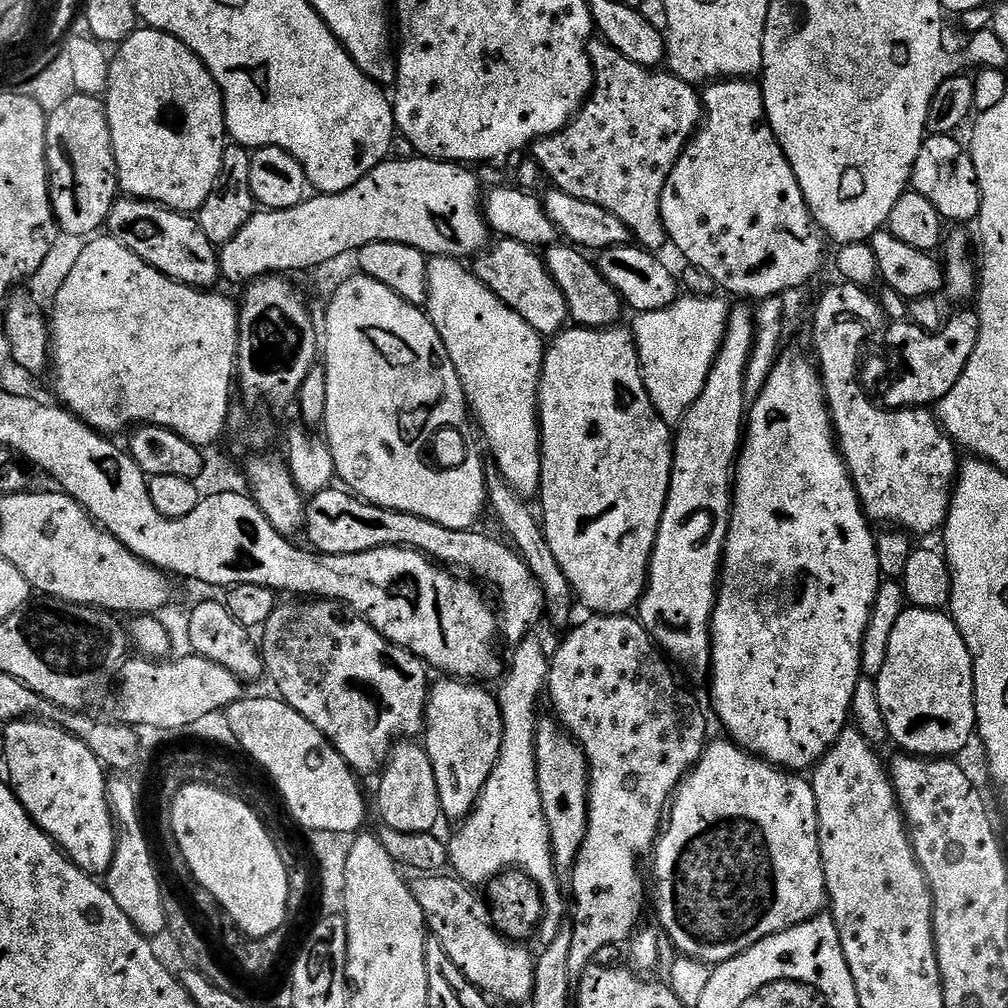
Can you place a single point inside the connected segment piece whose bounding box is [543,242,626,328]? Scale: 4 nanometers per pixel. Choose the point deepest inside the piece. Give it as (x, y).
(592, 303)

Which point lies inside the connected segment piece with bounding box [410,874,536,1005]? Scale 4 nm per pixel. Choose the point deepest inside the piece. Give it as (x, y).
(461, 923)

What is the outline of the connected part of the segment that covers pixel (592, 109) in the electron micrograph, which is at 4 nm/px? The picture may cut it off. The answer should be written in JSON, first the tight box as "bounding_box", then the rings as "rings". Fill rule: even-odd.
{"bounding_box":[530,38,704,241],"rings":[[[596,38],[588,45],[588,57],[592,63],[594,70],[594,82],[592,83],[592,94],[585,100],[579,112],[568,121],[568,125],[561,132],[555,132],[552,136],[543,136],[541,140],[537,140],[531,145],[530,152],[533,152],[535,163],[538,165],[539,171],[544,172],[553,180],[555,187],[559,191],[570,194],[579,200],[586,202],[594,202],[594,206],[602,206],[602,210],[610,210],[610,214],[614,214],[614,218],[622,218],[622,222],[626,222],[626,226],[632,232],[633,237],[637,241],[648,240],[652,236],[652,228],[659,229],[660,222],[660,199],[662,198],[662,190],[666,186],[666,182],[670,178],[670,174],[674,170],[674,166],[678,162],[678,158],[684,153],[684,147],[688,145],[692,137],[696,135],[704,116],[704,105],[702,96],[693,85],[687,84],[682,78],[672,75],[667,70],[649,70],[638,66],[638,62],[630,62],[630,58],[626,58],[622,54],[618,54],[618,50],[614,50],[614,46],[610,46],[602,38]]]}

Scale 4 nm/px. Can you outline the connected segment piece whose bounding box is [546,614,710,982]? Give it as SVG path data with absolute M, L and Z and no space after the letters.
M596 614L588 619L592 620L586 621L585 624L579 625L579 623L577 623L575 627L573 627L571 631L569 631L567 635L563 637L565 638L565 640L557 646L556 653L554 651L551 653L550 663L548 665L548 687L546 689L547 699L552 699L552 708L554 711L556 711L552 711L554 713L555 719L559 721L559 723L562 725L564 731L567 732L568 735L570 735L573 738L573 740L576 741L576 743L579 744L581 750L584 751L585 758L588 760L588 829L586 830L585 841L582 842L581 849L578 850L577 858L575 862L573 862L570 869L570 875L572 875L572 896L570 892L570 900L571 903L572 900L574 903L576 903L576 924L573 923L570 928L573 932L573 942L571 942L570 944L569 958L569 978L572 982L579 981L580 977L583 976L584 971L588 969L588 967L593 963L593 961L595 961L596 955L598 954L598 950L602 950L602 946L610 946L611 944L620 946L623 945L623 940L625 940L625 942L632 940L634 933L637 931L638 928L638 925L636 925L636 923L638 923L640 920L640 903L642 903L644 900L644 880L642 877L640 877L639 872L640 856L646 855L647 852L649 855L649 853L651 853L653 849L655 849L656 841L662 831L662 825L665 823L666 820L666 813L669 811L670 808L670 801L672 797L675 796L676 789L680 787L680 783L684 781L685 776L687 776L688 773L692 771L692 767L700 761L700 755L704 752L705 747L710 740L710 735L708 736L708 720L706 717L704 717L704 712L702 709L700 709L699 702L696 701L695 698L692 697L691 694L688 693L687 690L684 689L678 681L676 681L675 674L677 675L677 673L673 671L673 669L670 667L669 661L665 659L660 649L657 648L655 644L653 644L651 634L649 634L649 632L647 632L646 629L644 629L644 625L640 623L639 619L633 618L631 615L628 614L622 616L602 616Z

